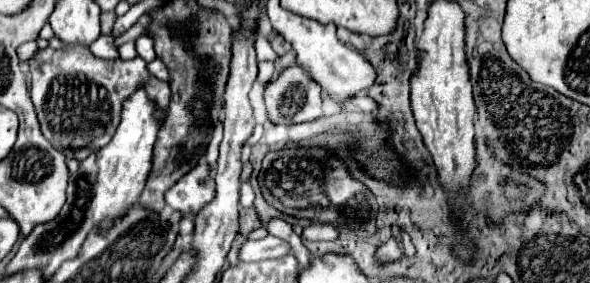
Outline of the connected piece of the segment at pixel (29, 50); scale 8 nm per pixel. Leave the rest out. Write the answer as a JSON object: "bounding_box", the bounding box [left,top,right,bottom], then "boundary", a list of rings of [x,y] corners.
{"bounding_box":[16,41,36,63],"boundary":[[[31,41],[20,45],[16,49],[16,53],[20,63],[27,62],[36,52],[36,41]]]}

